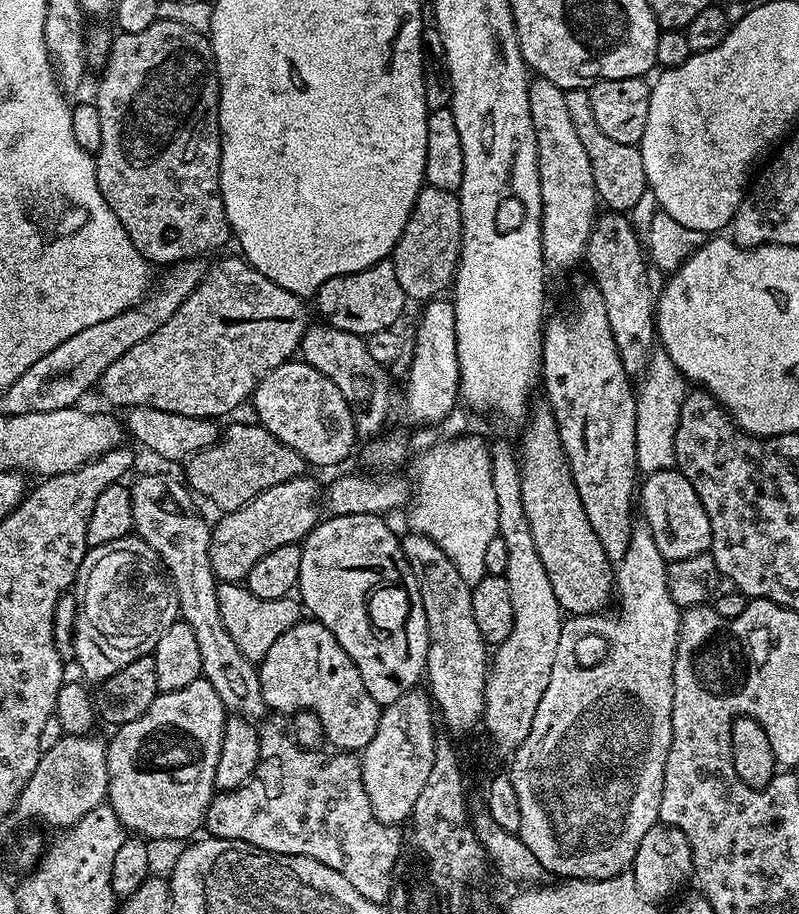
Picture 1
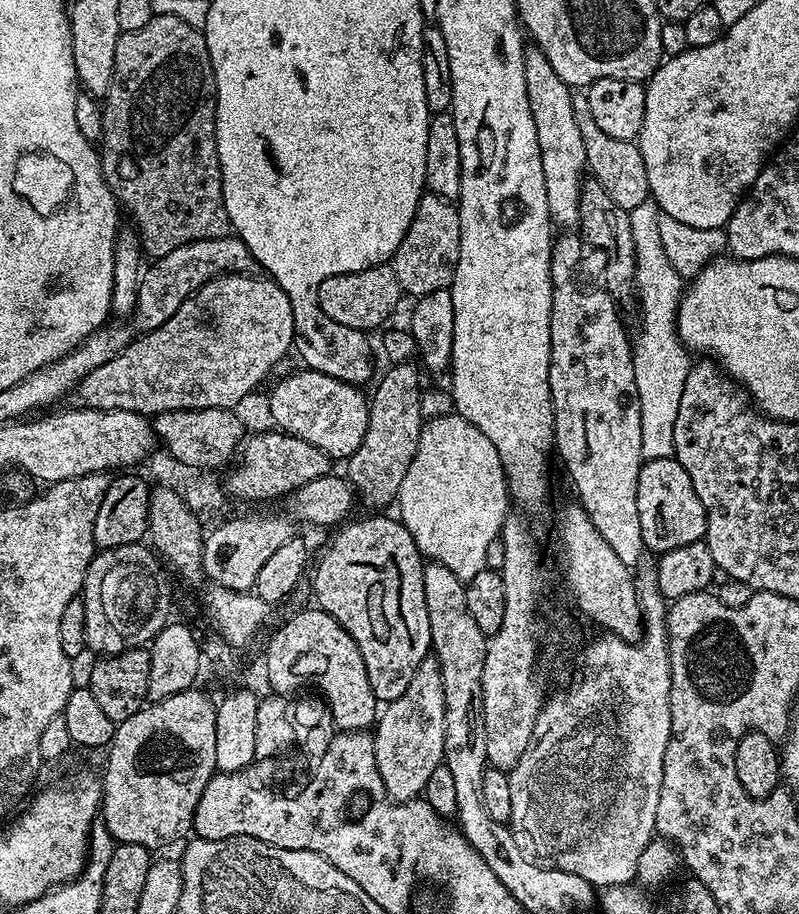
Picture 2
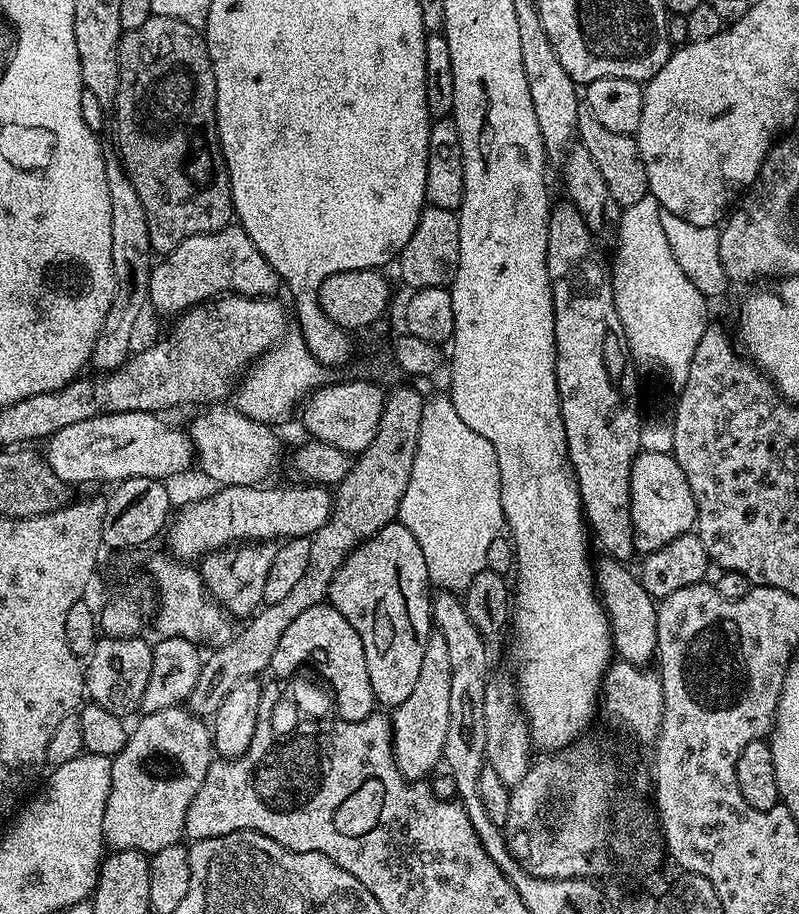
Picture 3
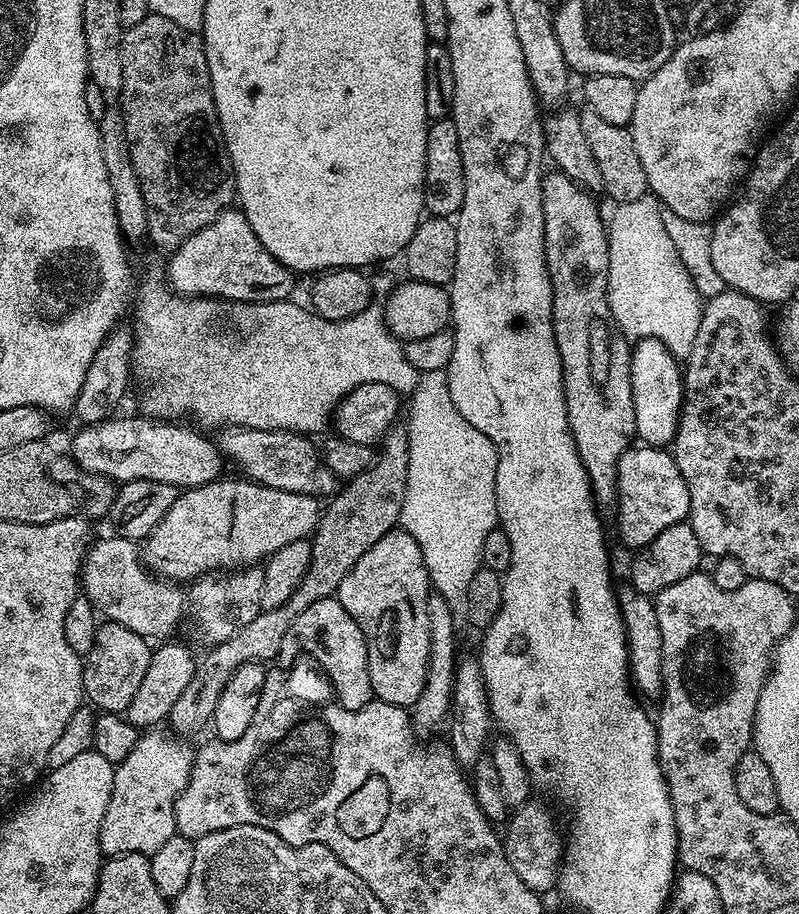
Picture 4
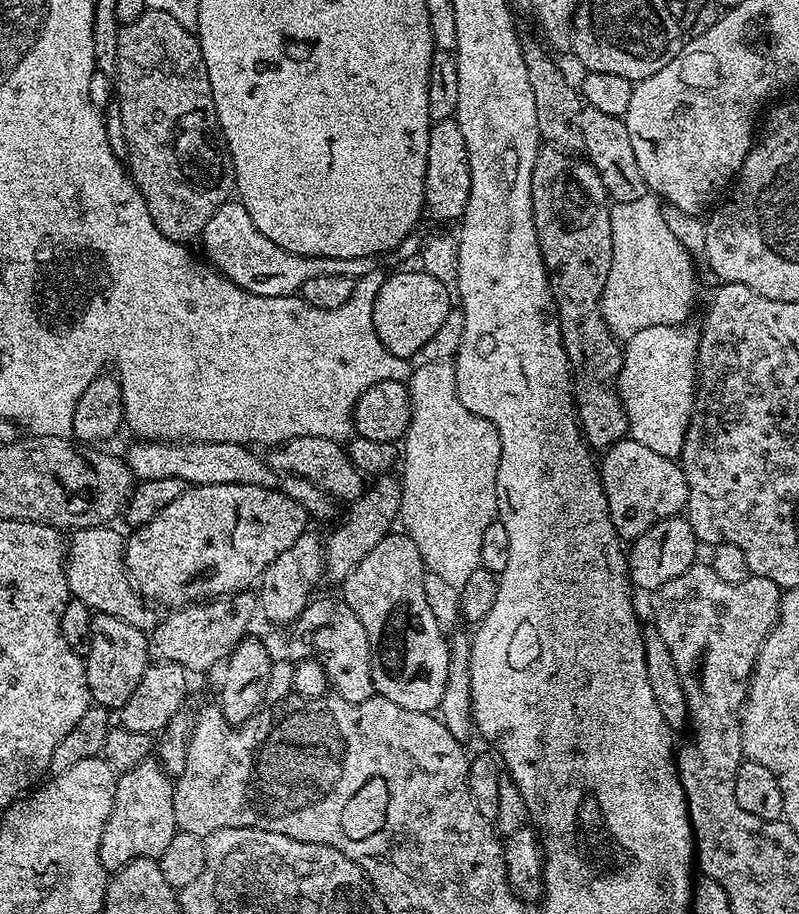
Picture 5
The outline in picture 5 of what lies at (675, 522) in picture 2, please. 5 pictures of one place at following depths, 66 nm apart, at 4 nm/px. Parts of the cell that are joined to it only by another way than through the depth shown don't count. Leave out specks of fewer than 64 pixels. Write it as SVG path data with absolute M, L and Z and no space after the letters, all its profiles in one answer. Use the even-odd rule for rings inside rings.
M625 438L603 449L598 460L600 481L606 494L614 530L621 541L637 540L650 526L671 516L679 516L688 503L688 483L684 469L671 456L663 456L642 442Z

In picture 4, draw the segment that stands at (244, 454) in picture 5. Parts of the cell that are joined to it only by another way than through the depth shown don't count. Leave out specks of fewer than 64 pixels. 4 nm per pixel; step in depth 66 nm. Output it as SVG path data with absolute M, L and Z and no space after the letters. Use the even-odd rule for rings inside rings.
M143 414L118 416L98 424L85 424L80 428L81 432L73 438L72 449L70 449L70 455L78 467L84 468L96 476L106 476L114 482L153 480L172 484L177 490L200 488L212 480L221 479L223 472L220 471L223 470L224 464L226 465L226 457L213 439L210 441L204 437L207 435L203 431L197 430L195 427L192 427L193 429L183 428L183 423L165 422Z

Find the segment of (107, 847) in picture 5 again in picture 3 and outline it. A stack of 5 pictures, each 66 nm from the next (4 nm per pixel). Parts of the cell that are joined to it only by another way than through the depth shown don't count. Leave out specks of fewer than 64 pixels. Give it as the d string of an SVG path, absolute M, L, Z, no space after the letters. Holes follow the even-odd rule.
M177 706L139 717L126 746L111 757L112 785L102 814L104 842L109 849L151 854L181 843L186 810L214 759L209 725L187 707Z

